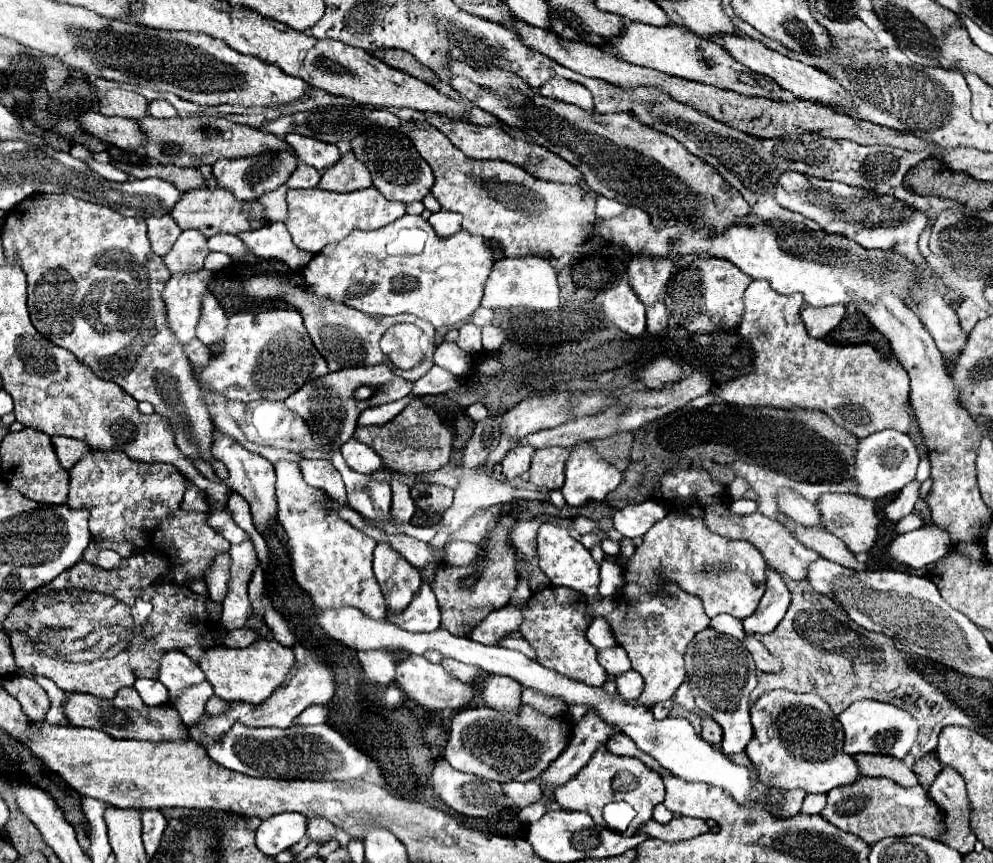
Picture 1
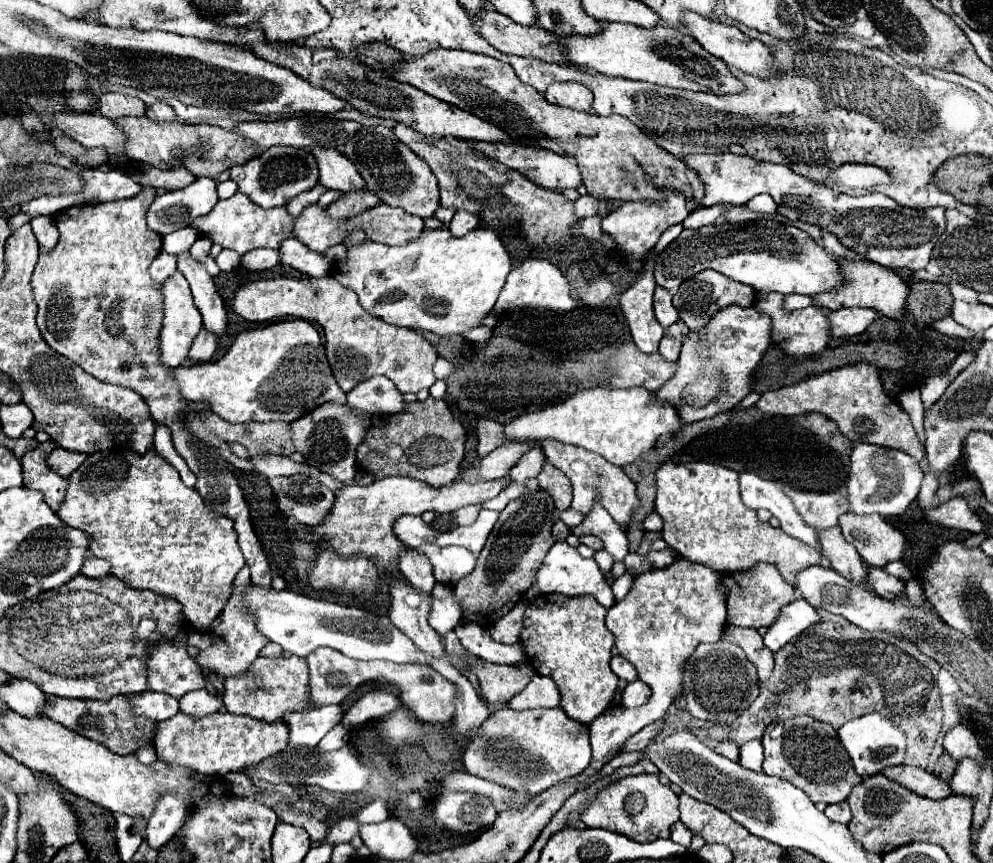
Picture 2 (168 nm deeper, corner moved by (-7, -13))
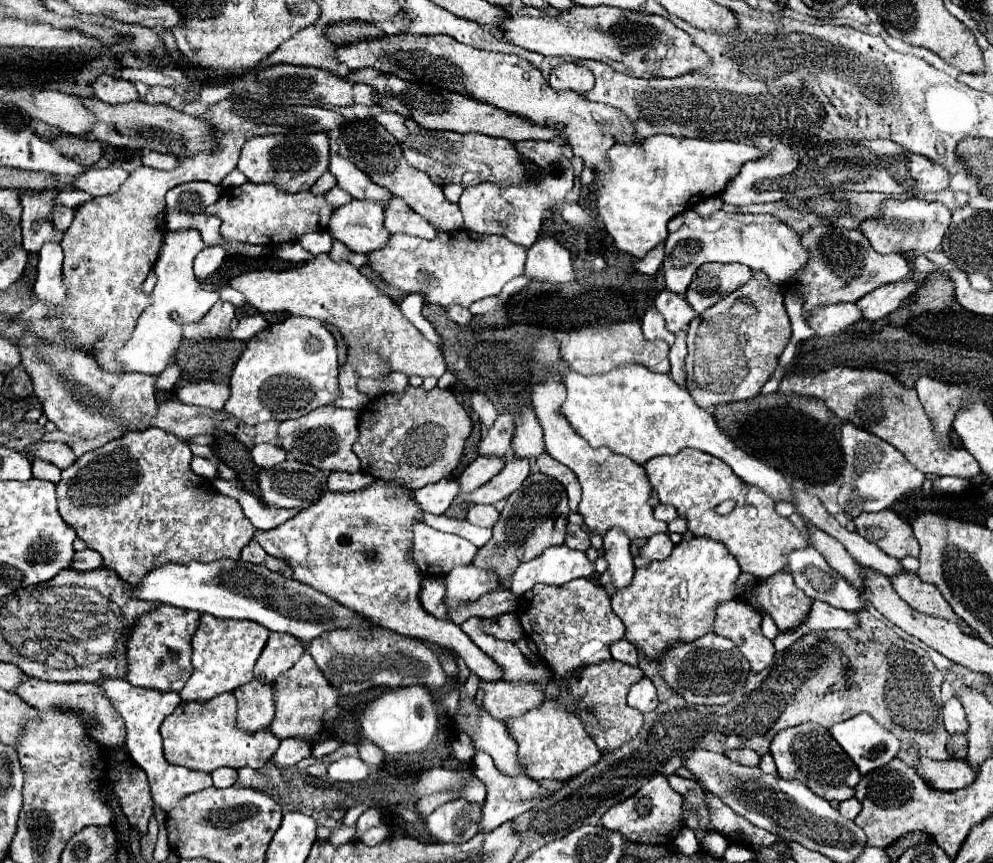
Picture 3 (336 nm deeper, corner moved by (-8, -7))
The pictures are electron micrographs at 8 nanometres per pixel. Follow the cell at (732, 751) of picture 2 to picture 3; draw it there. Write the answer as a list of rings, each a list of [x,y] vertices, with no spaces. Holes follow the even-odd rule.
[[[733,749],[733,751],[727,751],[727,757],[739,765],[759,765],[759,755],[755,751],[749,751],[749,749]]]

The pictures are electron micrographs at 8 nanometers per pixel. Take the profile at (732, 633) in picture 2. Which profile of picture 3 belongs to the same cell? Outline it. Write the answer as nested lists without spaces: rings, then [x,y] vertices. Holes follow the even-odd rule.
[[[741,599],[717,607],[715,633],[731,639],[749,659],[751,671],[763,671],[775,655],[773,643],[761,633],[761,615]]]

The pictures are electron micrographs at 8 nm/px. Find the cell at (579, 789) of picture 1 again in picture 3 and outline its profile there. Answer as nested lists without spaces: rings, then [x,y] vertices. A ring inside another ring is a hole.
[[[655,775],[649,779],[635,795],[629,799],[615,803],[603,817],[601,823],[605,829],[619,831],[627,837],[631,843],[649,843],[649,845],[673,845],[673,839],[677,837],[681,823],[681,805],[683,797],[671,789],[665,775]]]

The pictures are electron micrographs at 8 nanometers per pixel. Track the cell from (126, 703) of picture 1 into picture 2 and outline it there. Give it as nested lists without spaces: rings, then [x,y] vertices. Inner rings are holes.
[[[124,695],[110,697],[108,701],[96,701],[96,699],[66,699],[66,697],[48,697],[46,705],[42,707],[42,715],[50,717],[52,721],[64,725],[70,731],[76,731],[110,751],[118,755],[128,755],[136,751],[136,745],[140,741],[150,741],[154,737],[156,723],[152,721],[136,721],[128,713],[128,699]]]

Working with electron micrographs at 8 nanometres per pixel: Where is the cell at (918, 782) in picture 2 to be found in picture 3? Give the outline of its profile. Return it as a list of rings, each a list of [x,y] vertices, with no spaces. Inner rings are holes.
[[[919,759],[915,771],[917,775],[921,775],[921,779],[925,779],[927,785],[941,791],[955,791],[967,787],[977,777],[977,773],[967,765],[967,761],[959,759],[947,759],[947,761]]]

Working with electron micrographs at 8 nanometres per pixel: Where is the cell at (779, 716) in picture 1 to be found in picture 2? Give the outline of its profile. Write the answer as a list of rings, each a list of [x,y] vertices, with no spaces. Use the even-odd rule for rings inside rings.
[[[794,717],[792,721],[786,721],[782,727],[784,731],[776,739],[770,737],[770,731],[764,733],[764,773],[790,781],[792,785],[808,793],[808,797],[814,803],[846,801],[852,787],[858,785],[862,777],[856,775],[856,771],[852,769],[852,761],[848,761],[848,753],[844,753],[844,747],[836,737],[836,729],[812,717]]]

